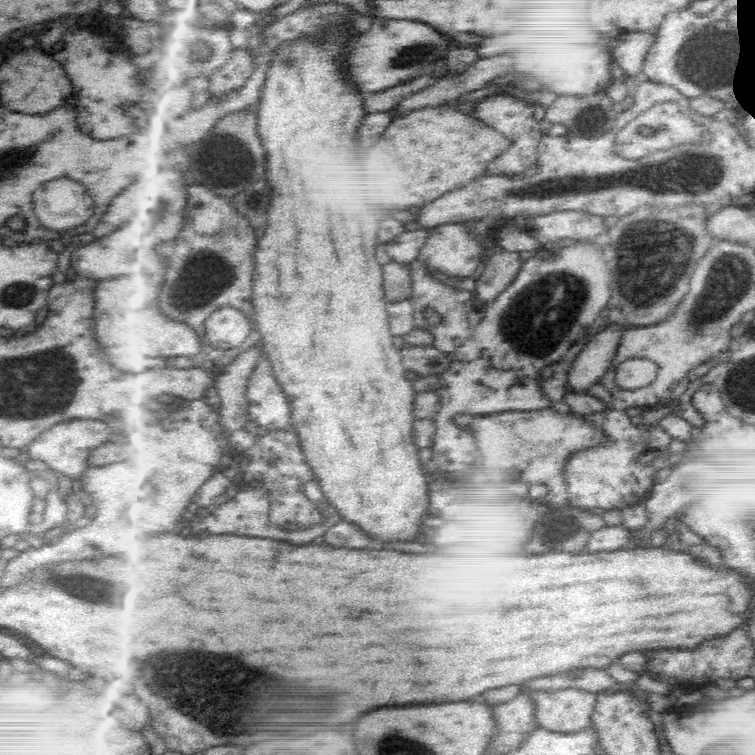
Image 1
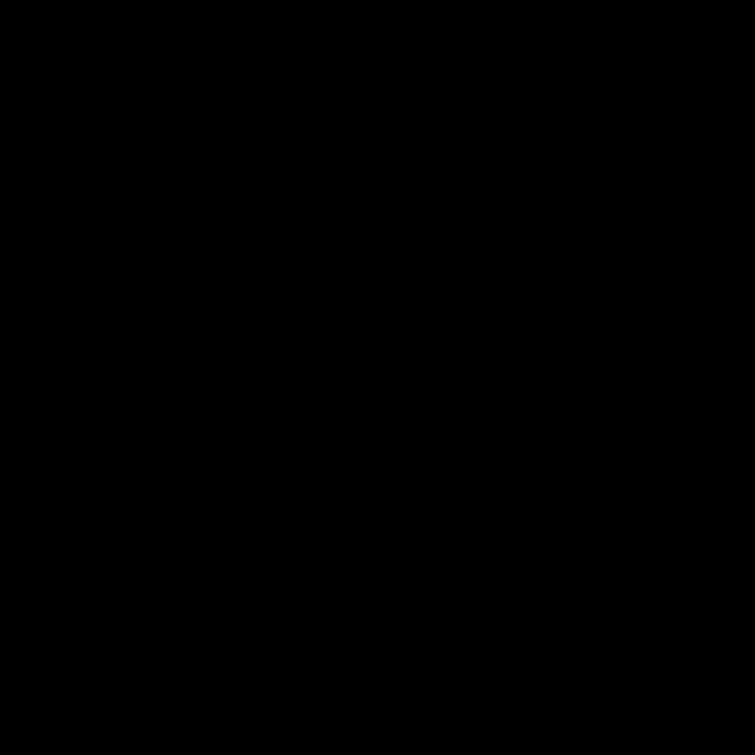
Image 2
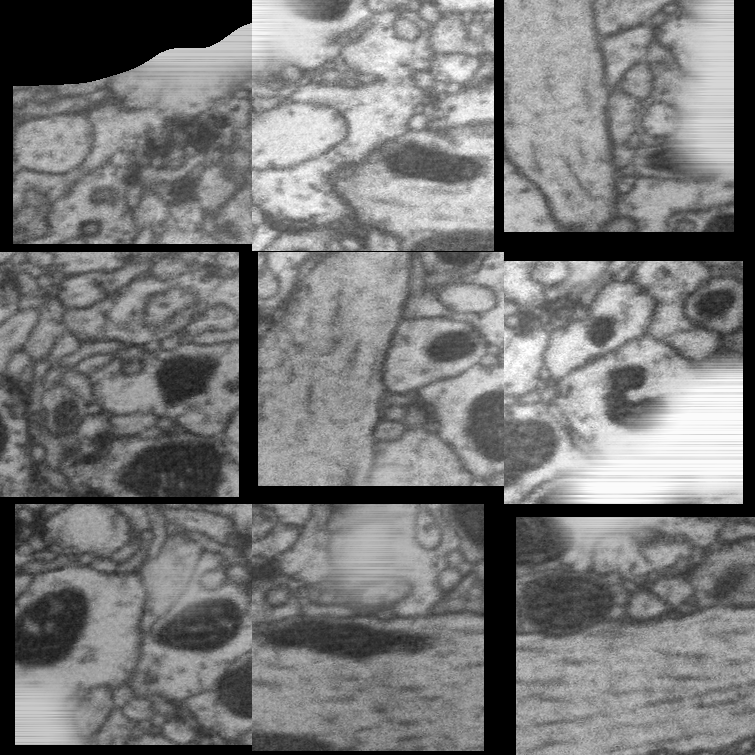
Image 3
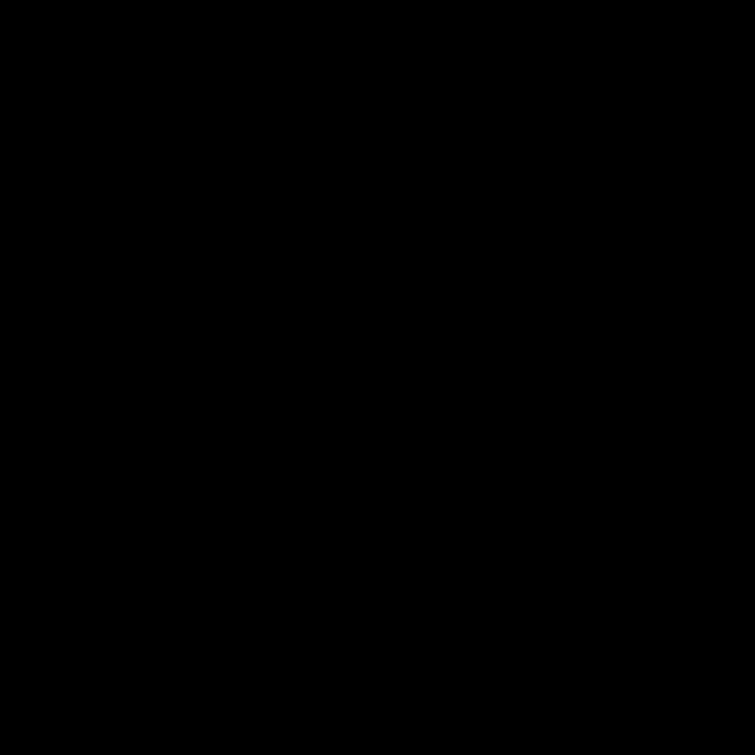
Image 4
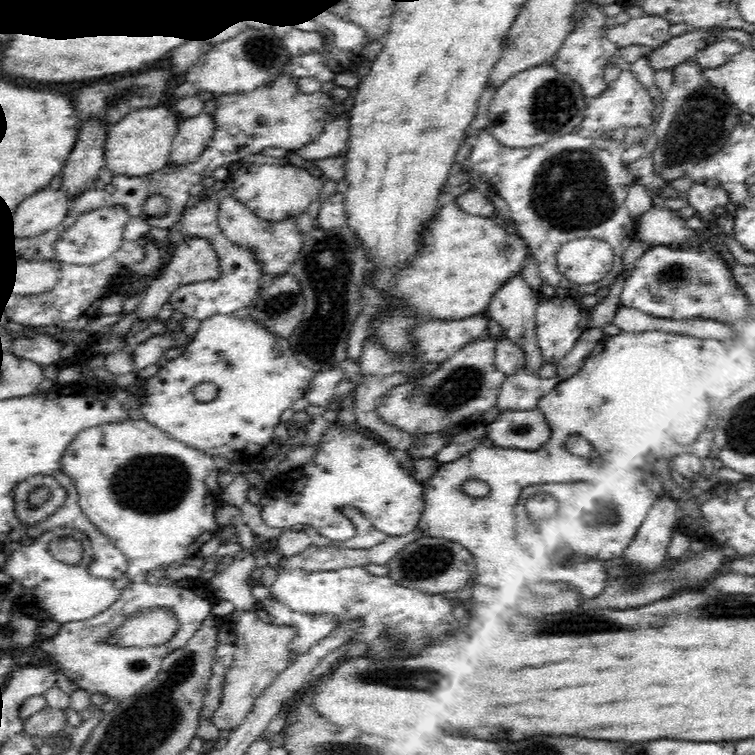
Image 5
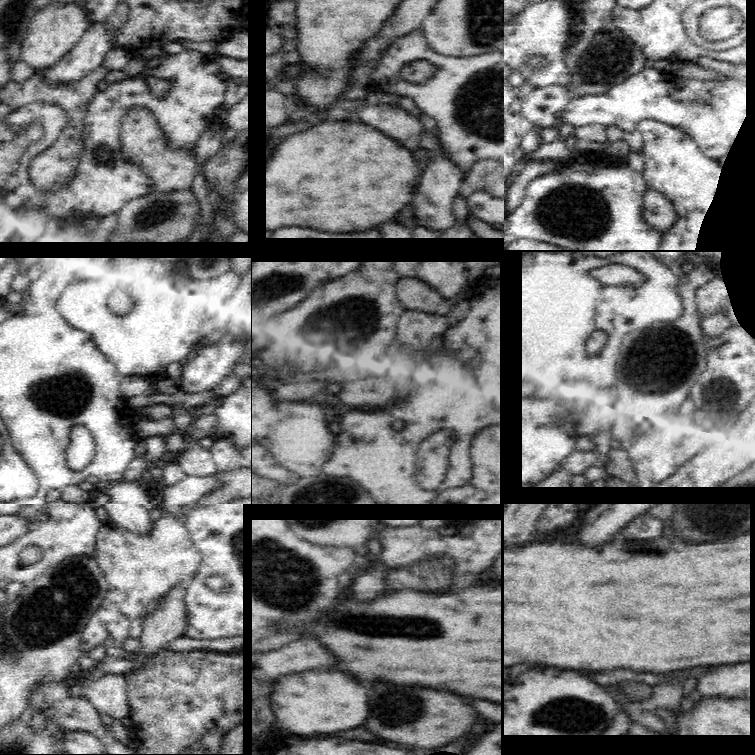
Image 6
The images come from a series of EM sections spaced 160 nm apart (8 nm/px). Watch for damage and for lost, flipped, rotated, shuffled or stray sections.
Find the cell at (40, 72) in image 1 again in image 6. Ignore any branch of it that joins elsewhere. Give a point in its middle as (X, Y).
(54, 30)

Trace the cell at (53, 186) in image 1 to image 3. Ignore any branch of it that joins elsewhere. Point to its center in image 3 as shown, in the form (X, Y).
(552, 270)

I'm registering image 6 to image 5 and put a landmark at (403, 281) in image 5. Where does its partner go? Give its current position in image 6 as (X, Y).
(321, 184)

